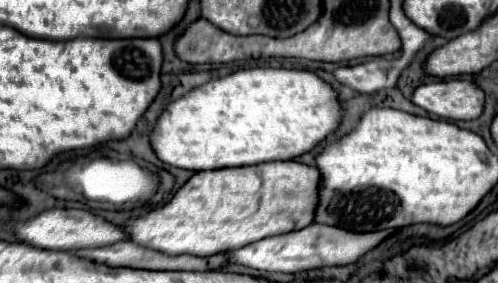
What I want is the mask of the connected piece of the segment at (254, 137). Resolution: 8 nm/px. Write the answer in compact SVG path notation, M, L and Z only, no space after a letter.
M249 68L233 72L225 78L217 78L171 102L171 106L159 116L153 128L151 144L165 164L195 172L263 164L269 160L293 160L313 150L319 142L333 134L339 128L343 116L345 110L341 106L337 90L317 74L309 70Z

